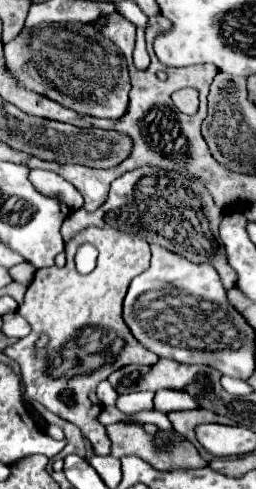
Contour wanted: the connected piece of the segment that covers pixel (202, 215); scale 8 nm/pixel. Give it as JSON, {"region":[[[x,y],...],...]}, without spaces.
{"region":[[[144,166],[120,176],[120,180],[116,180],[114,186],[110,188],[108,202],[100,206],[100,210],[96,212],[86,212],[84,208],[74,210],[66,218],[62,232],[64,240],[68,240],[78,230],[88,226],[100,228],[108,226],[134,232],[140,238],[146,238],[146,242],[158,242],[168,250],[186,256],[190,262],[196,264],[210,262],[218,270],[224,288],[230,290],[236,284],[236,272],[228,266],[224,244],[218,236],[218,226],[224,216],[226,216],[224,208],[216,206],[212,194],[208,192],[208,188],[204,188],[202,180],[186,178],[180,172],[166,172],[160,168]]]}

